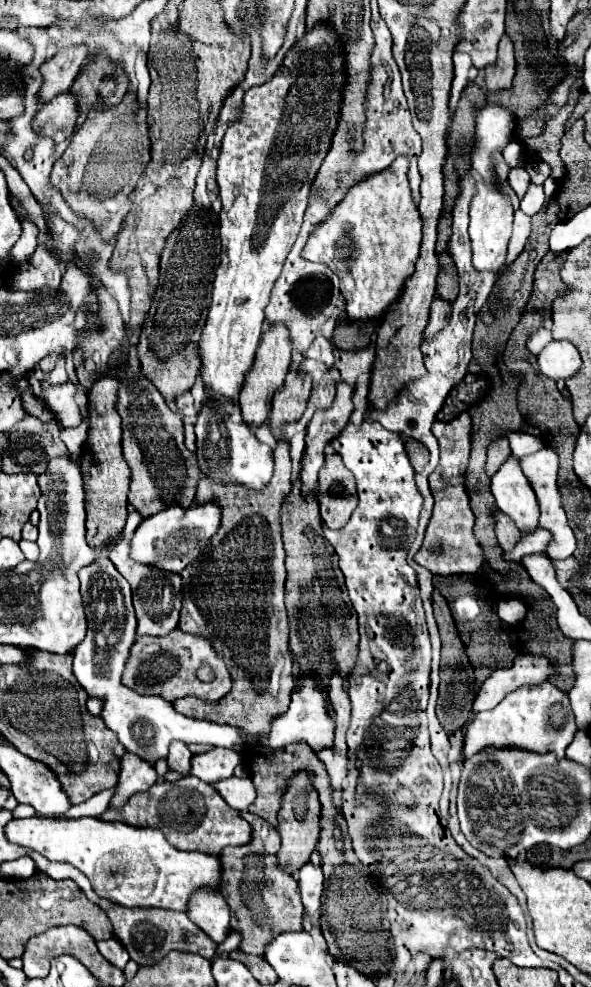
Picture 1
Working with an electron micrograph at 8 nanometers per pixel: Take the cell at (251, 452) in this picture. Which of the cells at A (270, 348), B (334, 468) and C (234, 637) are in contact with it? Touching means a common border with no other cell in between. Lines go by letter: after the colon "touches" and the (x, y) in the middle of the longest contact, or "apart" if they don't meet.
A: touches (248, 426)
B: apart
C: touches (243, 485)

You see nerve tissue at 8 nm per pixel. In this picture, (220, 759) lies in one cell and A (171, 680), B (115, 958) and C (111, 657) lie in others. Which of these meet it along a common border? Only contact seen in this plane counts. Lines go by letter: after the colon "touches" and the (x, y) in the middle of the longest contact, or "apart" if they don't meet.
A: apart
B: apart
C: touches (229, 748)

